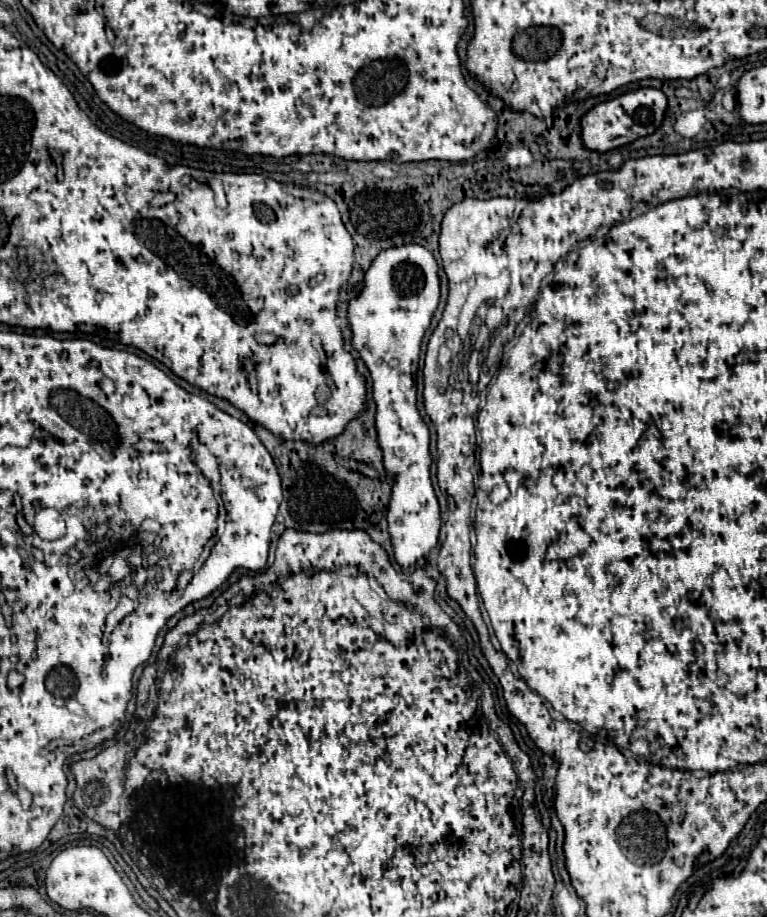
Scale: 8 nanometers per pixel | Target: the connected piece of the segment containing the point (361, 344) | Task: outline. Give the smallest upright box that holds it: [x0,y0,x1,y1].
[349,244,441,568]

